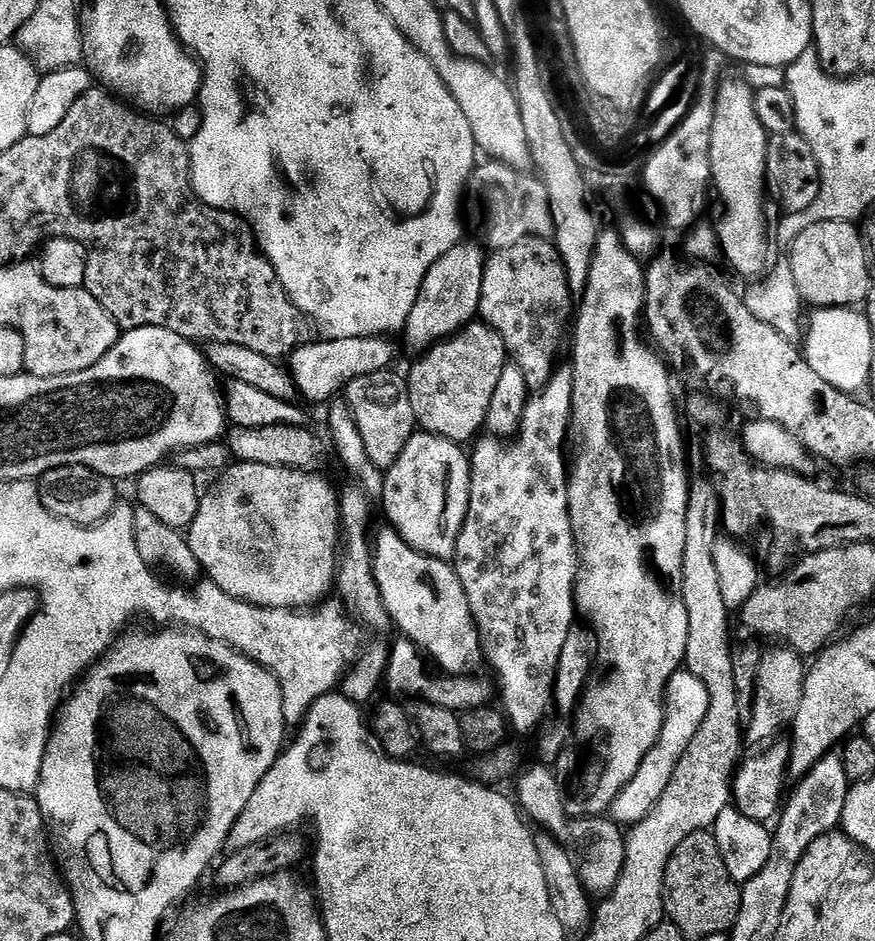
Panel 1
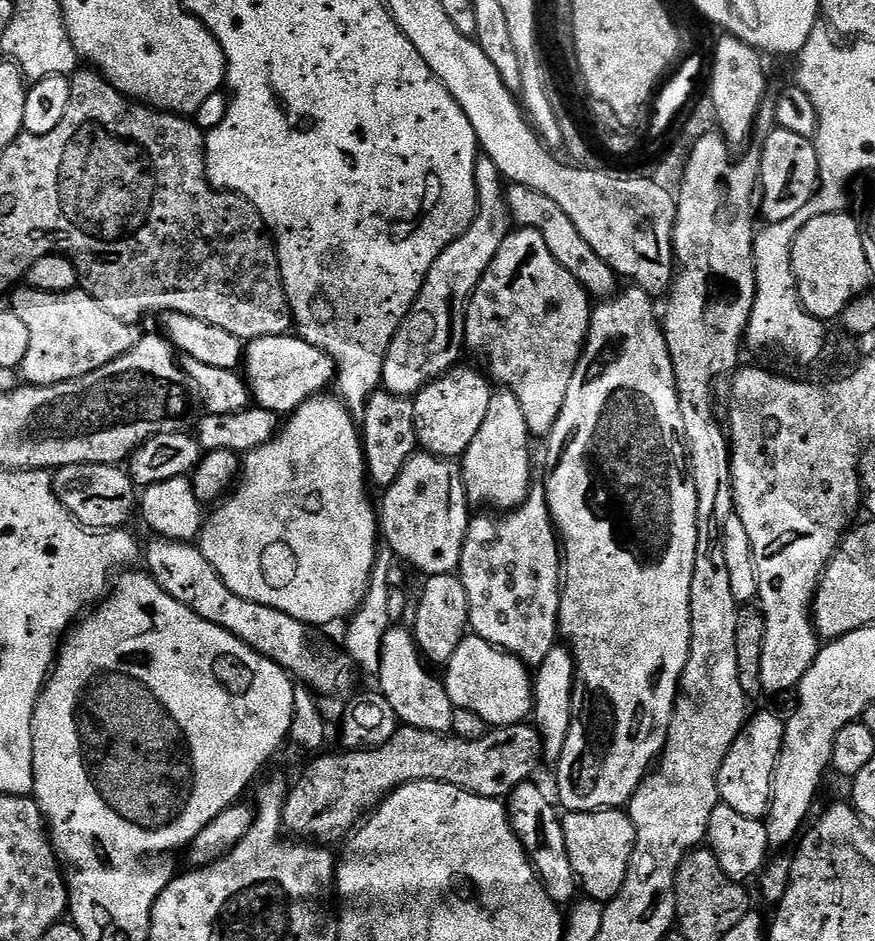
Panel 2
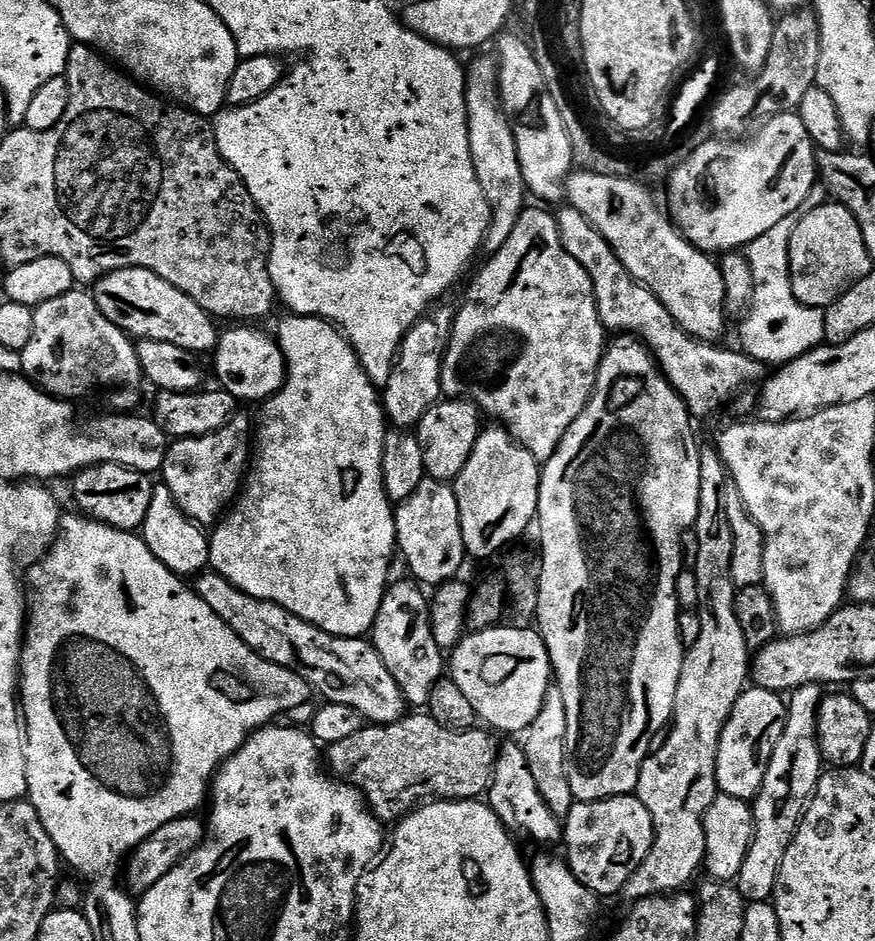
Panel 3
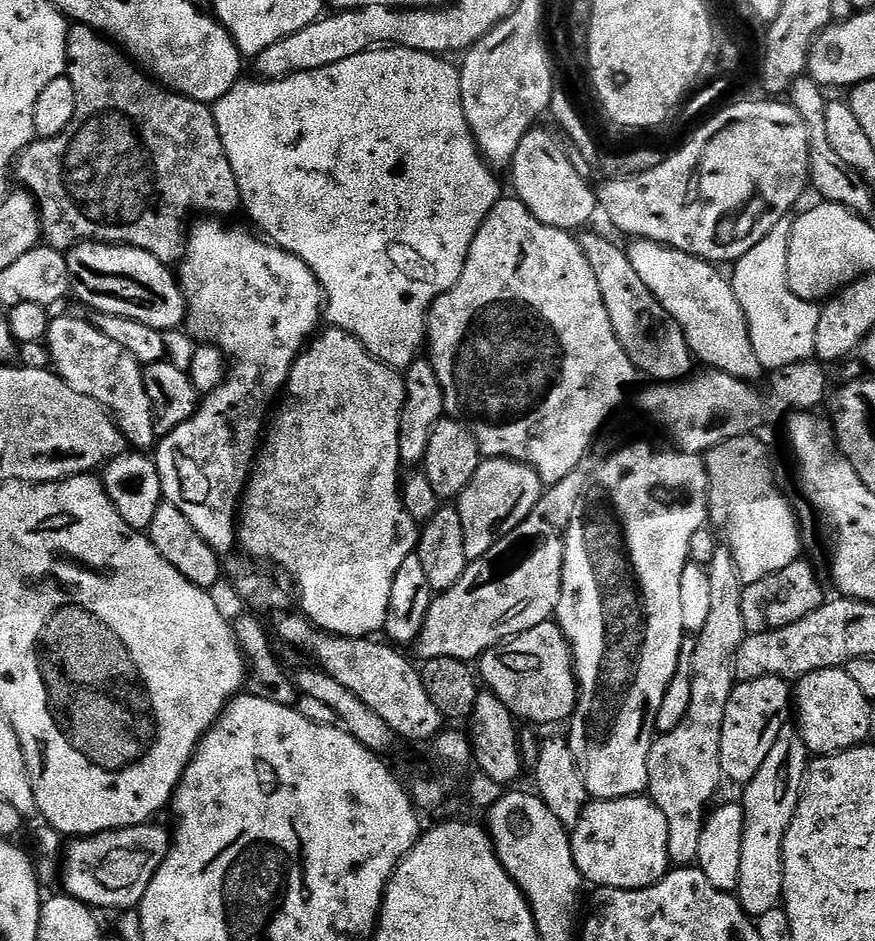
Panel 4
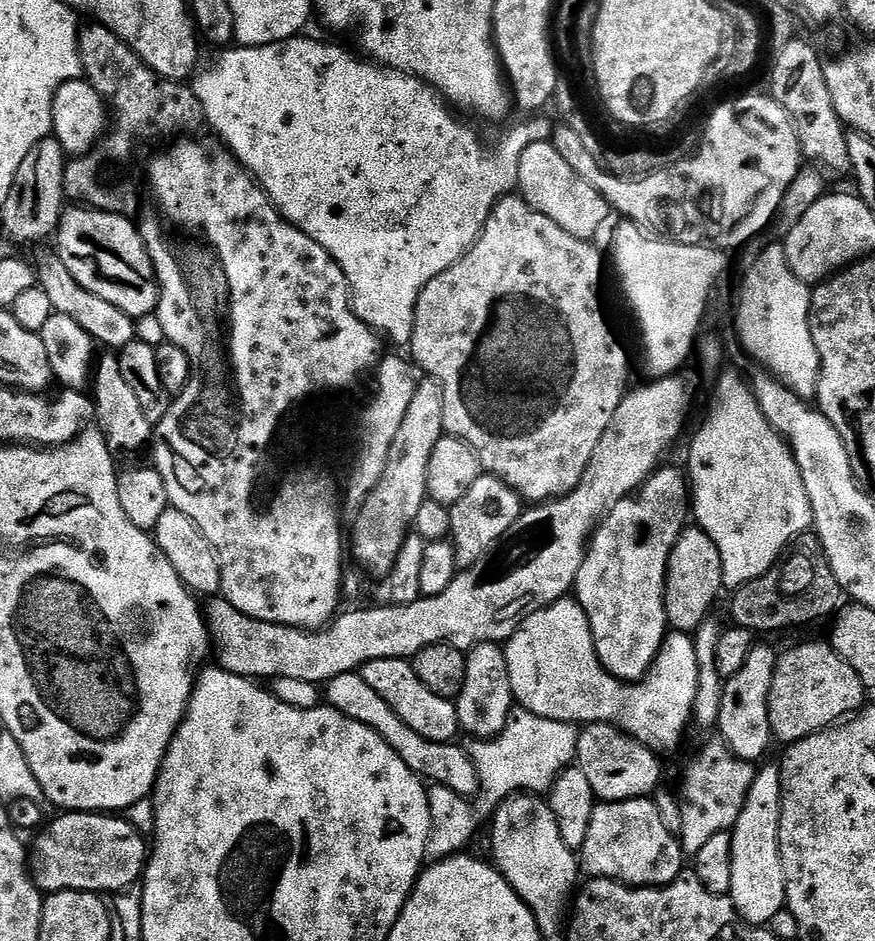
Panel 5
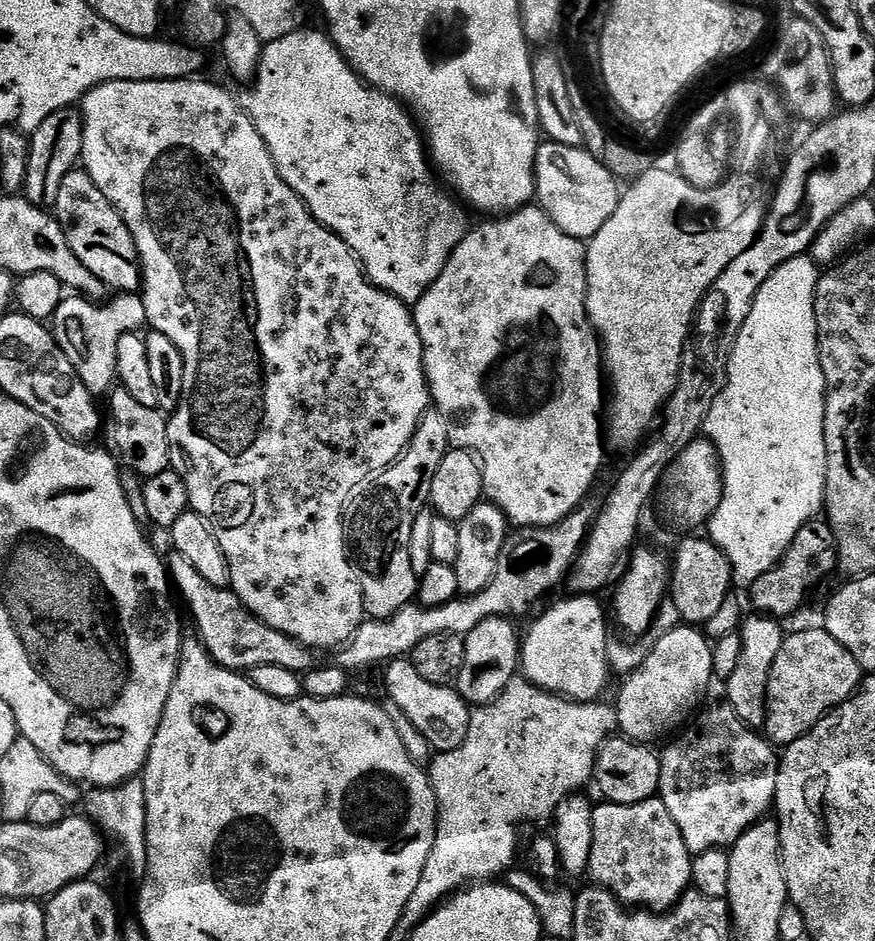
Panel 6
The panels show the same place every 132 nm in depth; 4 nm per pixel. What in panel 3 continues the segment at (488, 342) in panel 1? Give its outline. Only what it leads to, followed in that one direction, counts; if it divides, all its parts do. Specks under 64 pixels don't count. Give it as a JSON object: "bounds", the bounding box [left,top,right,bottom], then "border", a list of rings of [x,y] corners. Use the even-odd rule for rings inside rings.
{"bounds":[414,399,482,481],"border":[[[441,399],[435,404],[414,429],[414,435],[422,446],[422,462],[427,479],[455,481],[469,461],[471,451],[482,431],[482,413],[468,400]]]}

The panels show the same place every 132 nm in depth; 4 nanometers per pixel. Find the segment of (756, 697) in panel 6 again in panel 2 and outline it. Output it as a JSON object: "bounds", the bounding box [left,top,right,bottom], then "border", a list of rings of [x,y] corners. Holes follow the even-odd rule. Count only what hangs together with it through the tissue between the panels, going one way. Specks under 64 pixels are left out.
{"bounds":[718,712,785,820],"border":[[[760,712],[749,719],[744,728],[734,738],[734,746],[718,770],[718,794],[722,803],[746,818],[764,820],[772,804],[772,779],[776,773],[776,764],[780,760],[780,751],[784,745],[785,717],[776,712]]]}

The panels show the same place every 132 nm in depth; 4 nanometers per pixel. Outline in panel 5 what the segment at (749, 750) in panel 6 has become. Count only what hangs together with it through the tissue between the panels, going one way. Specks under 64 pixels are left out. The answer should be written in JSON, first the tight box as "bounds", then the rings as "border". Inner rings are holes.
{"bounds":[678,739,758,858],"border":[[[723,739],[712,740],[692,760],[692,765],[684,772],[684,785],[680,788],[680,828],[678,827],[678,839],[680,847],[684,849],[685,857],[695,858],[698,850],[710,842],[719,832],[731,832],[735,828],[750,794],[750,788],[754,786],[754,778],[758,771],[757,765],[751,760],[744,760],[737,756]]]}

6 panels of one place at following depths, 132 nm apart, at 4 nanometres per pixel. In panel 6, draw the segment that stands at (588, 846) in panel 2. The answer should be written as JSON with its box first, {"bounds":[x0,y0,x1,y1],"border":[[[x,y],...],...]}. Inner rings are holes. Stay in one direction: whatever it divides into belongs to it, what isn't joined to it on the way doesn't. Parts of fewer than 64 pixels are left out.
{"bounds":[588,798,692,912],"border":[[[659,798],[643,800],[637,804],[609,804],[600,802],[593,807],[594,846],[590,846],[588,876],[593,885],[613,892],[621,904],[632,910],[667,912],[689,891],[692,883],[692,857],[686,842],[682,842],[682,830],[670,818],[670,810]]]}

